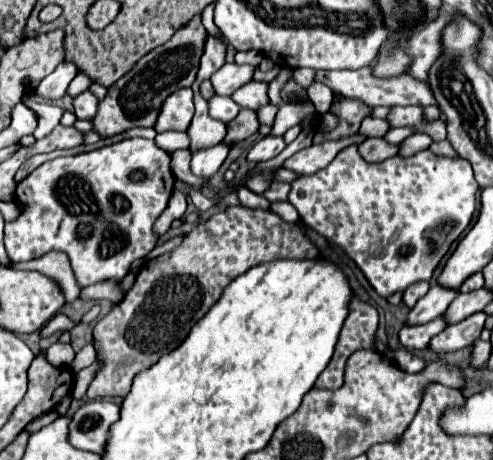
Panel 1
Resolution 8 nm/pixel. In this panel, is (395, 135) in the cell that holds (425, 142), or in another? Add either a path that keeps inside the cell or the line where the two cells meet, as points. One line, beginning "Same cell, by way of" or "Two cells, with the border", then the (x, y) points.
Two cells, with the border (399, 145), (401, 144), (401, 142), (403, 142), (403, 140), (405, 140), (405, 138), (408, 138), (409, 136), (411, 136), (411, 134), (414, 133)

